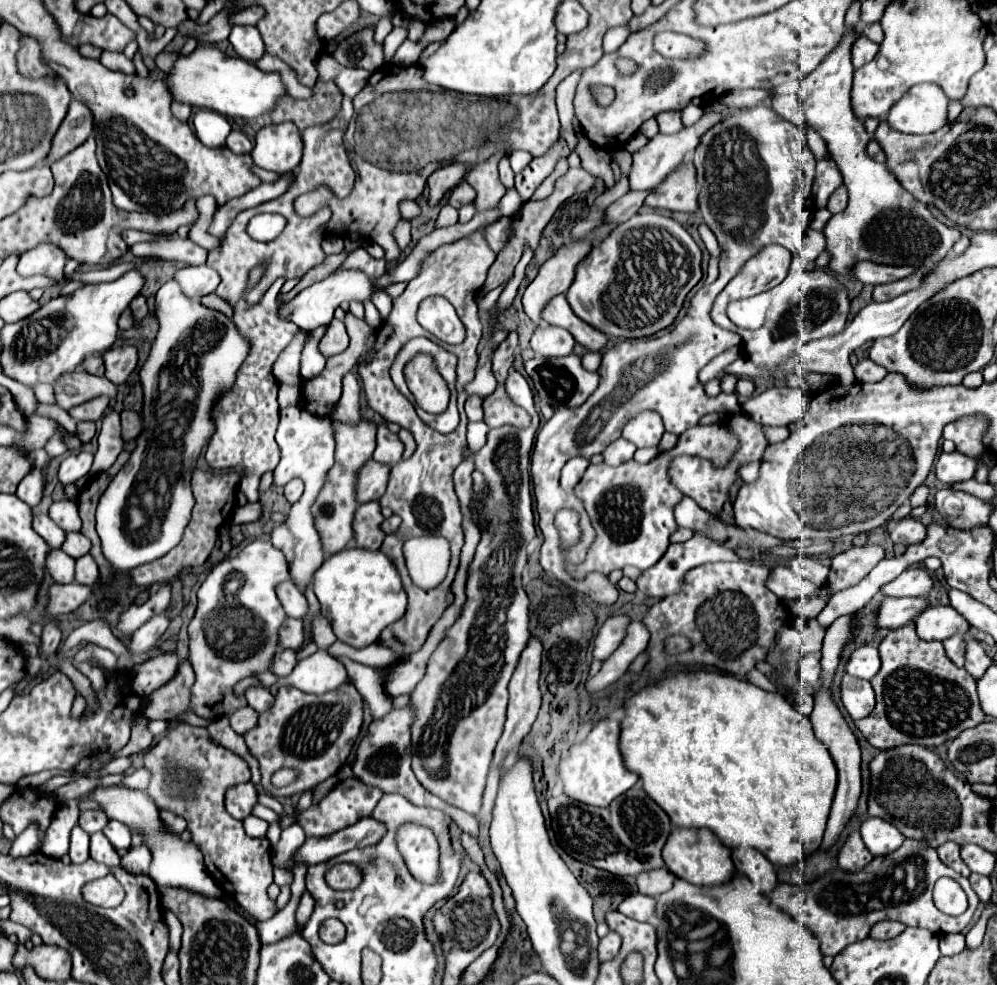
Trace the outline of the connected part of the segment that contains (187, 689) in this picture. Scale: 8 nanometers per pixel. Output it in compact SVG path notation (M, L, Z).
M181 662L177 676L163 688L149 694L143 704L143 714L151 720L175 720L177 716L189 710L191 686L193 686L193 668L189 662Z

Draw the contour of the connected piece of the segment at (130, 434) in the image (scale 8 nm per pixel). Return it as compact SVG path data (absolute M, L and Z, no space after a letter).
M123 410L121 412L121 434L123 434L123 440L129 442L129 440L137 438L139 432L141 432L139 414L131 412L131 410Z

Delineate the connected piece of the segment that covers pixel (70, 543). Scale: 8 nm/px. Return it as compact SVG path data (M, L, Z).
M69 532L63 546L61 546L61 550L77 560L79 556L83 556L83 554L87 554L91 550L91 542L81 532Z

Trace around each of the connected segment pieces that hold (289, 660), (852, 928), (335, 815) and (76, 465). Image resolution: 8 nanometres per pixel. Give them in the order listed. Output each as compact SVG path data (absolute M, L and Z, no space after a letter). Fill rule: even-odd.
M283 650L281 654L277 652L275 656L273 656L273 662L271 662L271 672L275 672L277 676L287 676L287 674L291 674L291 670L295 668L295 664L297 664L297 660L295 660L295 652L293 650Z
M905 840L895 852L873 858L873 862L867 864L863 870L845 872L837 868L825 872L815 882L811 882L807 886L807 898L803 902L803 924L819 938L821 952L825 956L835 956L845 946L865 940L869 936L869 930L879 920L897 920L905 926L927 928L935 934L961 932L969 924L977 904L979 898L973 892L969 880L947 868L939 860L937 850L919 840ZM941 876L949 876L963 886L969 898L969 908L965 914L953 918L935 908L931 892L935 880L939 880Z
M347 778L347 780L341 780L335 784L335 788L325 796L321 798L317 804L313 804L311 808L299 812L295 808L295 814L297 814L297 824L303 828L305 836L307 838L323 838L323 836L329 836L333 832L339 832L351 824L355 824L359 818L365 818L365 816L371 816L371 812L375 810L375 804L381 800L381 790L379 788L371 788L367 784L363 784L361 780L357 778Z
M85 450L67 454L67 458L59 466L59 474L57 474L59 476L59 482L63 486L67 486L67 484L83 478L85 474L89 474L91 464L93 464L93 454L89 454Z

